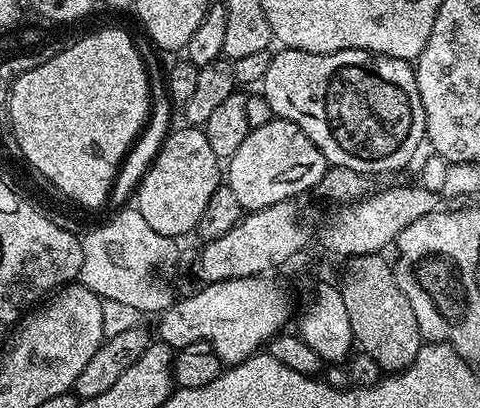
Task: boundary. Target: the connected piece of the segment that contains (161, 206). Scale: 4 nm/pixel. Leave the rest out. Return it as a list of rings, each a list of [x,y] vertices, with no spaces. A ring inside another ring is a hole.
[[[182,128],[176,133],[175,130],[168,132],[137,190],[137,208],[142,218],[154,231],[174,239],[181,239],[194,230],[213,191],[221,183],[221,159],[213,155],[213,147],[209,147],[202,128]]]

